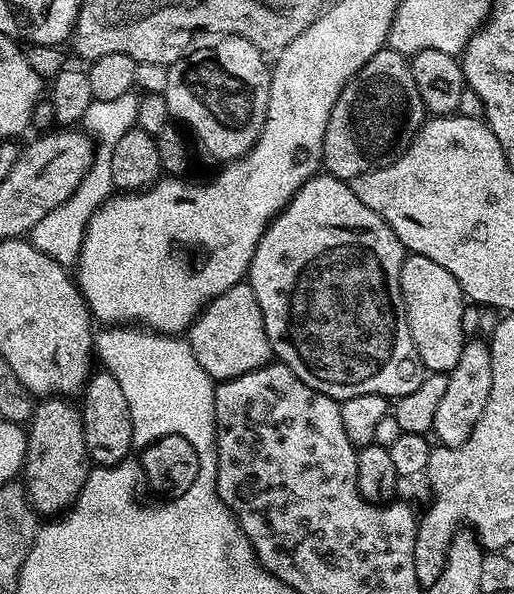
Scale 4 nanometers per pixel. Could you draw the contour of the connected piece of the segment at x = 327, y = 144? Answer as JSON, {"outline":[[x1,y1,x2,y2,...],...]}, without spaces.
{"outline":[[380,50,358,70,358,74,338,94,336,105,328,117,328,129,324,133,322,167,329,174,347,181,356,178,360,173,387,167,408,150,427,118,424,101,420,101,420,89,416,89,416,81,412,78,409,58,398,51]]}

